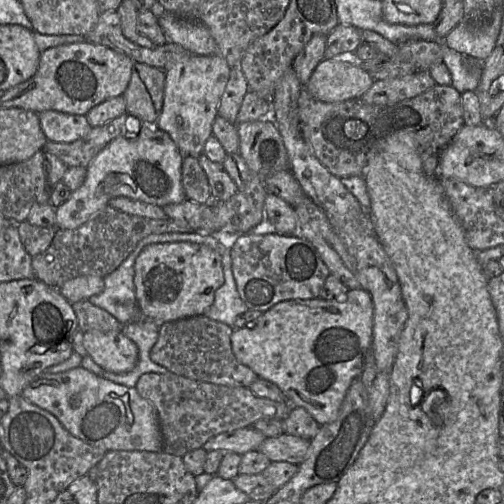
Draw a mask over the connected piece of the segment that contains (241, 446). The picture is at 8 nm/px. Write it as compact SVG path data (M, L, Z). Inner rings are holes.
M245 427L214 436L202 448L207 452L217 450L224 453L234 452L242 456L249 451L258 450L265 439L263 433L253 427Z

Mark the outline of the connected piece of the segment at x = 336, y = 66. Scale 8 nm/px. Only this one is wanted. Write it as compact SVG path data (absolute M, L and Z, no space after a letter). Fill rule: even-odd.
M323 59L314 69L304 88L322 102L341 102L360 98L375 80L362 64L349 60Z

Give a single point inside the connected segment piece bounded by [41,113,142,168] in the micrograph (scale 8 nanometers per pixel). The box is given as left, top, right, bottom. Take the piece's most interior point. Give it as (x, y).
(81, 152)

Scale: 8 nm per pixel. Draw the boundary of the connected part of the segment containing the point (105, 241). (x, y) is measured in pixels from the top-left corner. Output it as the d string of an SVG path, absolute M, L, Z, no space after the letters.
M108 204L80 227L56 230L49 247L32 258L34 279L58 288L64 282L80 276L104 278L119 267L139 241L148 235L184 232L191 232L186 222L131 215L114 209Z

